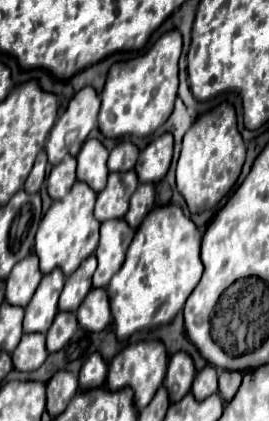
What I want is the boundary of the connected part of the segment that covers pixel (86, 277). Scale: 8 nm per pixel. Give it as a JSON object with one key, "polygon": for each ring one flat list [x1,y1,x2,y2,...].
{"polygon":[[91,254,87,260,81,262,81,266,71,276,67,276,61,298,59,298,59,310,77,312,79,304,91,290,91,276,95,268,97,268,97,258]]}

